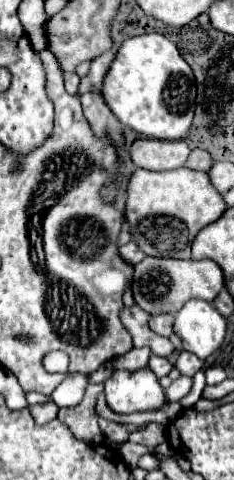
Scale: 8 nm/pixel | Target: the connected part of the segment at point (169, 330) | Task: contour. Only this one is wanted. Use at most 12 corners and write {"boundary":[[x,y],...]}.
{"boundary":[[151,315],[157,335],[173,335],[173,315]]}

